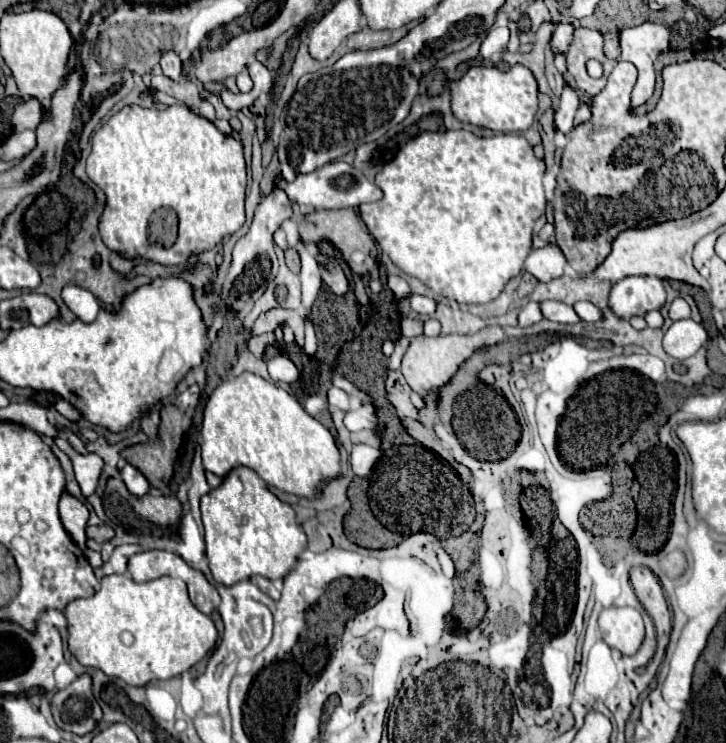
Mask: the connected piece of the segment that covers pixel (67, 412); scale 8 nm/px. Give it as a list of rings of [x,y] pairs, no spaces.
[[[62,398],[58,399],[53,404],[53,407],[72,422],[77,422],[82,418],[81,413],[72,404]]]

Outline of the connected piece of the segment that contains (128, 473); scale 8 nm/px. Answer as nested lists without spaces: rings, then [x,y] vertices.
[[[126,463],[124,469],[120,471],[120,475],[122,475],[122,479],[124,479],[130,493],[134,493],[134,495],[146,495],[148,493],[148,489],[150,489],[148,479],[136,467]]]

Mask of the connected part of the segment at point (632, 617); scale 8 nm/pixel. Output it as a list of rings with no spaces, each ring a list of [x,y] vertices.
[[[632,607],[602,609],[598,617],[598,627],[602,639],[624,655],[634,655],[644,641],[642,615]]]

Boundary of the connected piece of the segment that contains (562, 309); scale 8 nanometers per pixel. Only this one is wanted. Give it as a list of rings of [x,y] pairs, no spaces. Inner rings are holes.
[[[542,301],[542,313],[550,321],[558,323],[580,323],[580,317],[576,315],[572,305],[560,303],[560,301]]]

